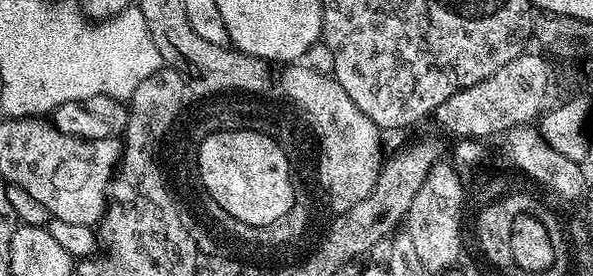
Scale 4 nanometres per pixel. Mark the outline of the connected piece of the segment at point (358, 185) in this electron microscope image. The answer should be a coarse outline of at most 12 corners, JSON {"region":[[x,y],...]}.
{"region":[[289,63],[286,96],[316,119],[324,184],[374,190],[382,132],[333,75]]}

